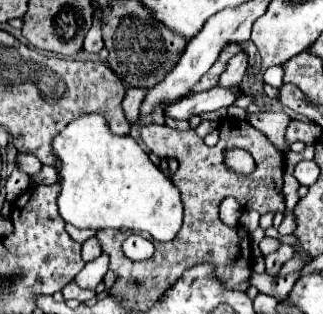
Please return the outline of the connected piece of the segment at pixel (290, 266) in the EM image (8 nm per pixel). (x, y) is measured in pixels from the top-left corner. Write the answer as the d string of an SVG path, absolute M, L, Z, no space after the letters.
M296 249L296 255L290 259L290 261L286 261L284 265L282 265L282 271L278 273L278 275L288 275L288 273L296 273L298 269L302 269L304 267L304 261L300 259L300 253L298 253L298 249Z

